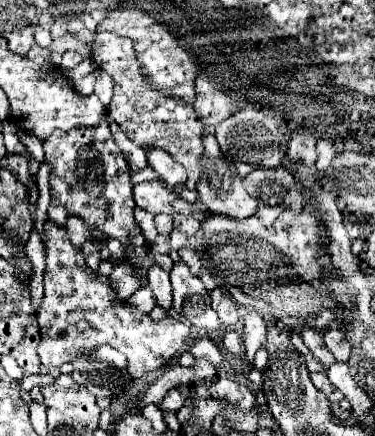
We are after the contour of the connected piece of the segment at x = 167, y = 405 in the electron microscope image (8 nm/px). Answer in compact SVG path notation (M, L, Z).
M171 389L171 391L167 393L167 397L163 399L163 403L161 403L161 411L177 413L177 411L183 407L183 403L185 403L183 395L181 395L177 389Z

